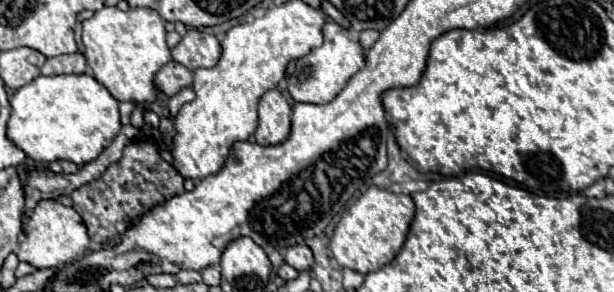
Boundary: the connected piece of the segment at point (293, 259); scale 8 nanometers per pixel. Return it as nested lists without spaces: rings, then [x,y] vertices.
[[[295,245],[288,249],[286,253],[286,263],[290,267],[294,267],[296,271],[310,271],[314,267],[314,257],[312,257],[312,251],[307,245]]]

